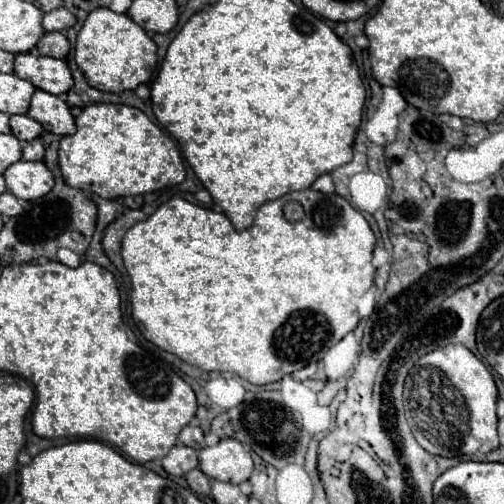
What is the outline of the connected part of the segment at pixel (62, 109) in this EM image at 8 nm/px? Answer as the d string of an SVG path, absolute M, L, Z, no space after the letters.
M43 89L35 91L35 95L31 99L29 115L35 121L39 121L49 133L55 133L55 135L75 133L75 119L71 115L67 103L63 103L57 95L51 95Z

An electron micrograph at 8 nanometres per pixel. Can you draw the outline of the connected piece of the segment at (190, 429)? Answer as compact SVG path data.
M193 425L183 427L181 433L179 433L179 443L181 445L187 445L191 449L203 447L205 443L203 443L203 431L201 431L201 427L193 427Z

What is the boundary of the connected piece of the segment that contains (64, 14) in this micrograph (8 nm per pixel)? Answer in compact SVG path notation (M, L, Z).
M59 7L43 13L43 29L45 31L65 31L75 25L75 15L67 7Z

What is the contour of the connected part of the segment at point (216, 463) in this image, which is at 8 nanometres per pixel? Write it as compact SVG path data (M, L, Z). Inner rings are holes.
M221 439L213 447L203 447L197 451L197 457L199 469L217 481L239 485L241 481L247 481L253 471L249 451L245 451L235 439Z

